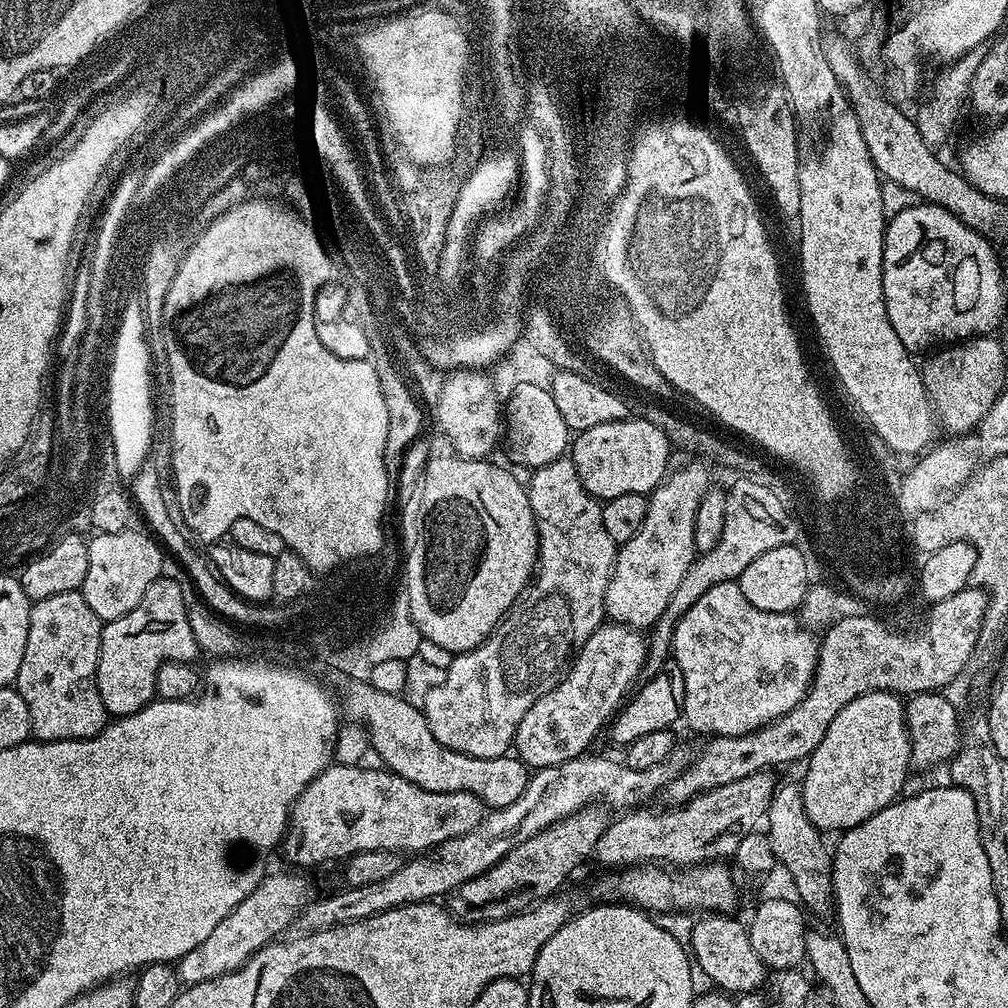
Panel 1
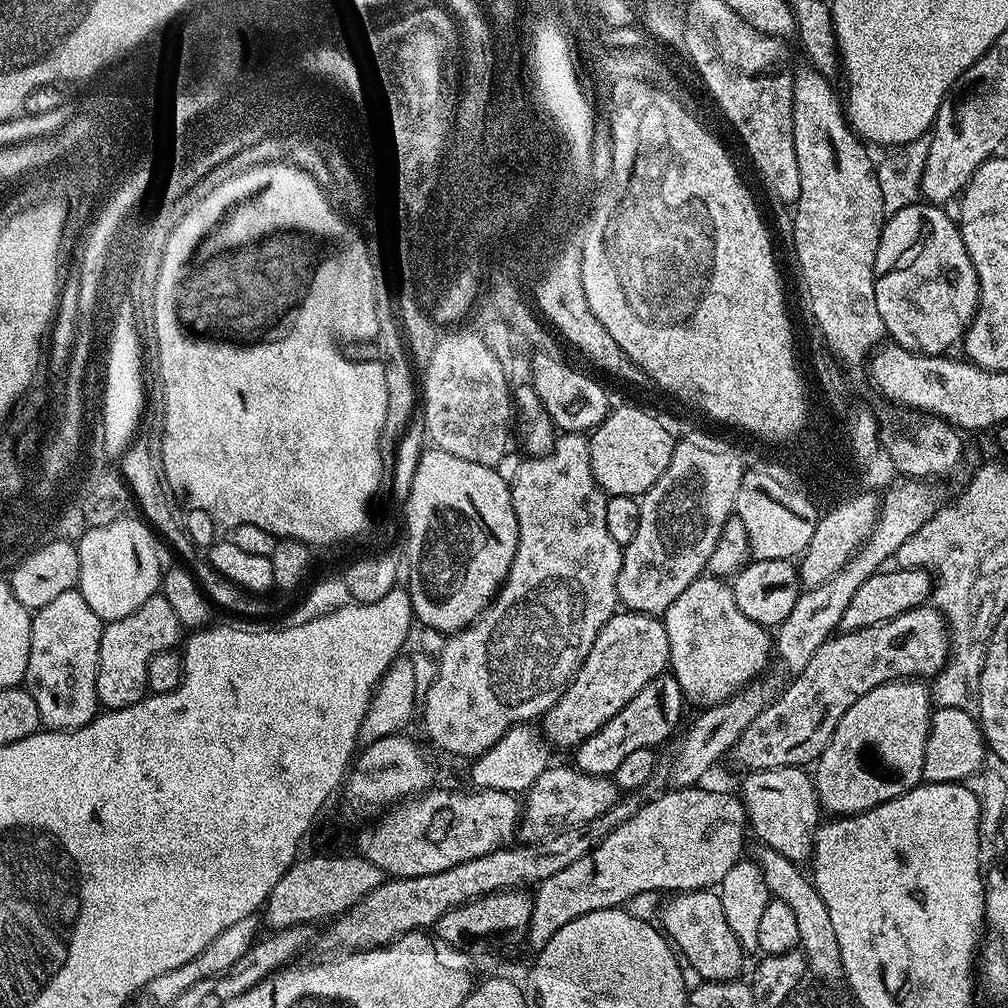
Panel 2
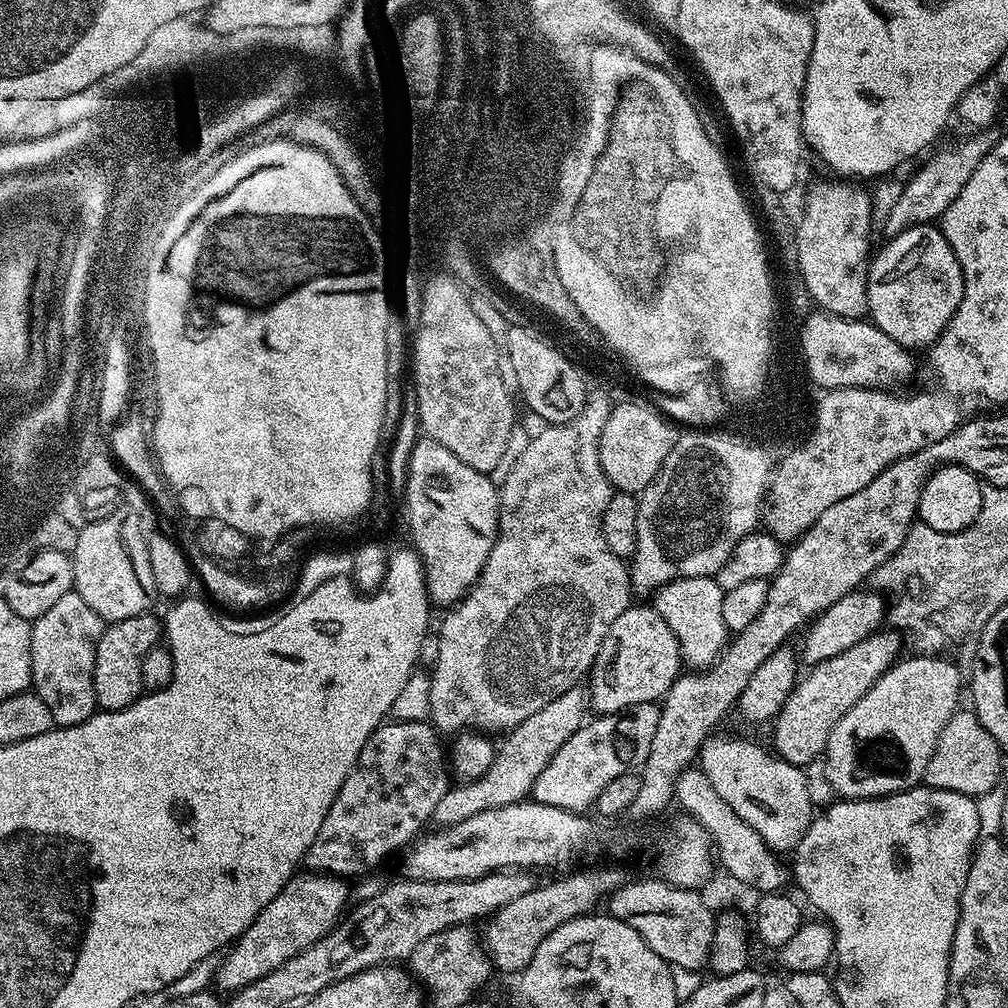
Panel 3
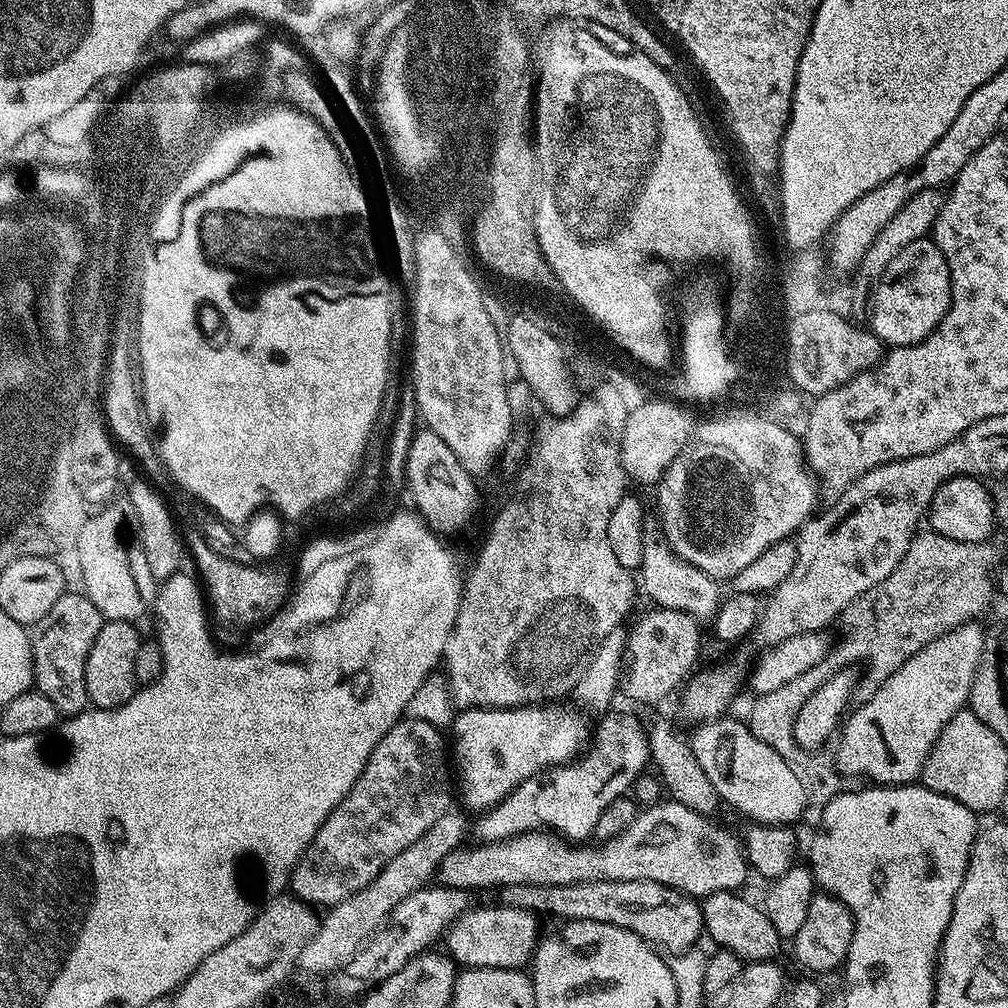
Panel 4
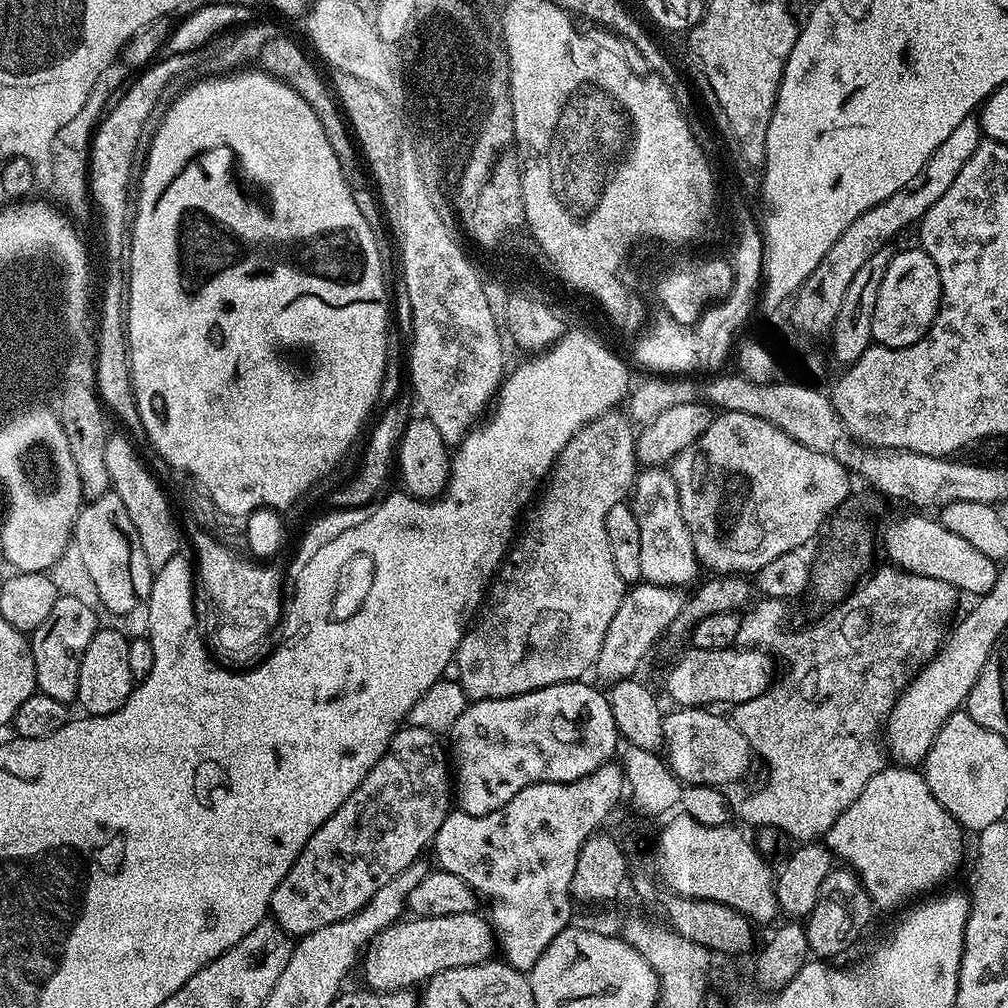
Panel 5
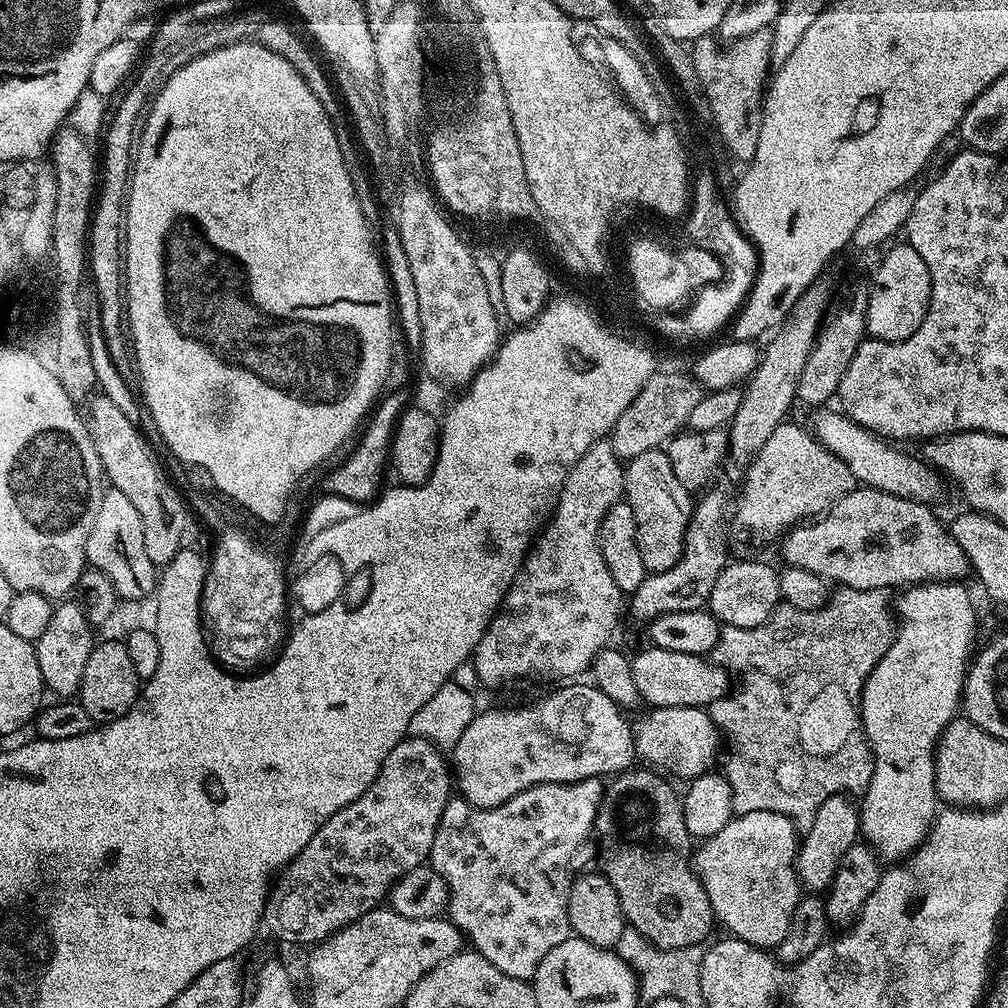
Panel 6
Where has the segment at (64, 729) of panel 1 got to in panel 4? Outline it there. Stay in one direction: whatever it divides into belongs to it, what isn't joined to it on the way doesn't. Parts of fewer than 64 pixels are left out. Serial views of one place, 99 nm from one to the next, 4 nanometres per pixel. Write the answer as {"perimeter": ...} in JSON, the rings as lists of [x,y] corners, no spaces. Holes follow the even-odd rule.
{"perimeter":[[[65,591],[63,596],[50,606],[46,618],[42,618],[31,629],[32,638],[32,678],[35,691],[46,694],[54,702],[61,717],[77,716],[89,707],[86,686],[86,658],[90,646],[98,638],[98,630],[106,621],[98,606],[90,602],[83,591]]]}

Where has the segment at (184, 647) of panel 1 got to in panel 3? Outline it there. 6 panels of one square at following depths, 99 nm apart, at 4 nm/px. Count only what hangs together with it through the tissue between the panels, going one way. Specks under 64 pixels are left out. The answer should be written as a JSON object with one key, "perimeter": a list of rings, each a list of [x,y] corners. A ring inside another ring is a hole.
{"perimeter":[[[152,614],[126,618],[105,627],[94,658],[94,694],[96,703],[105,712],[122,710],[141,695],[140,667],[146,650],[157,647],[162,640],[162,624]]]}

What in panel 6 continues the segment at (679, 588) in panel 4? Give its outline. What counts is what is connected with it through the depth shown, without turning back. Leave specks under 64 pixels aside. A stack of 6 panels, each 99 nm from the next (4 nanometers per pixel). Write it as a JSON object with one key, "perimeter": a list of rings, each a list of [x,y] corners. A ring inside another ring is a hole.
{"perimeter":[[[660,448],[646,450],[646,454],[638,454],[634,459],[627,461],[624,469],[624,495],[623,499],[634,510],[634,522],[638,534],[638,550],[642,554],[642,562],[648,567],[649,573],[670,570],[683,554],[684,539],[686,538],[688,524],[691,522],[694,500],[688,488],[678,482],[674,475],[672,463],[667,451]]]}

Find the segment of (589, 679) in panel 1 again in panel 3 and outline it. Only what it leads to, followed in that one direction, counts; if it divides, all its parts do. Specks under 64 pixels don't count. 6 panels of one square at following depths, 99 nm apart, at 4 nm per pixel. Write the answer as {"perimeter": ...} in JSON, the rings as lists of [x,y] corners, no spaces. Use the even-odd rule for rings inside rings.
{"perimeter":[[[629,606],[614,618],[614,626],[610,626],[592,664],[590,704],[597,713],[619,714],[636,704],[659,701],[682,675],[680,642],[670,626],[656,613],[655,607],[636,607]]]}

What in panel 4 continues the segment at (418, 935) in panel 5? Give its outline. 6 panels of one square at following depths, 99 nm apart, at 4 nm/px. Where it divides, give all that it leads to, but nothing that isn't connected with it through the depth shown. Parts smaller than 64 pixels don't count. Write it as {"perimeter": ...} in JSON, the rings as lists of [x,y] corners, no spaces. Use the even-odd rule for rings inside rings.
{"perimeter":[[[476,908],[459,916],[446,933],[447,955],[464,968],[523,969],[531,961],[541,939],[537,913],[522,908]]]}

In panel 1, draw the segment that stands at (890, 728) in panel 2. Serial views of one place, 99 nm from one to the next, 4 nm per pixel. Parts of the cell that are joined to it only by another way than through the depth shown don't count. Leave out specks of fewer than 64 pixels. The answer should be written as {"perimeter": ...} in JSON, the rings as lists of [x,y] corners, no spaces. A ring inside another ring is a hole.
{"perimeter":[[[871,692],[842,706],[838,718],[830,722],[826,738],[818,742],[818,750],[806,761],[808,769],[802,779],[806,818],[821,833],[843,834],[878,814],[905,791],[908,768],[913,762],[904,706],[905,701],[897,693]]]}

